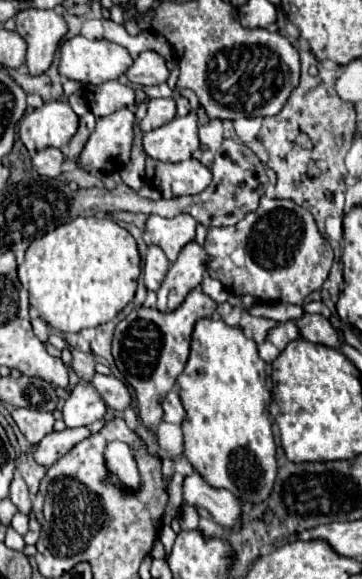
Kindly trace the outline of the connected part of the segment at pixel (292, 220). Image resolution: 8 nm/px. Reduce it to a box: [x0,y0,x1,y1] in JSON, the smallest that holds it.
[205,196,333,306]

